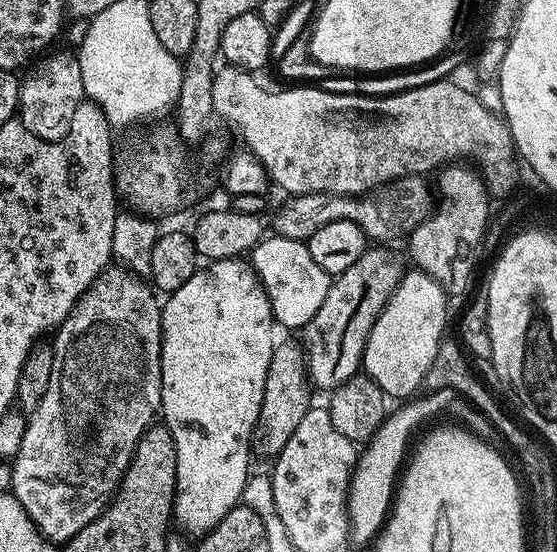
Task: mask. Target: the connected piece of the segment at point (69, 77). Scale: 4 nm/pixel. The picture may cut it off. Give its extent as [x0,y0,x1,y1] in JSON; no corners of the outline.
[18,52,85,141]

